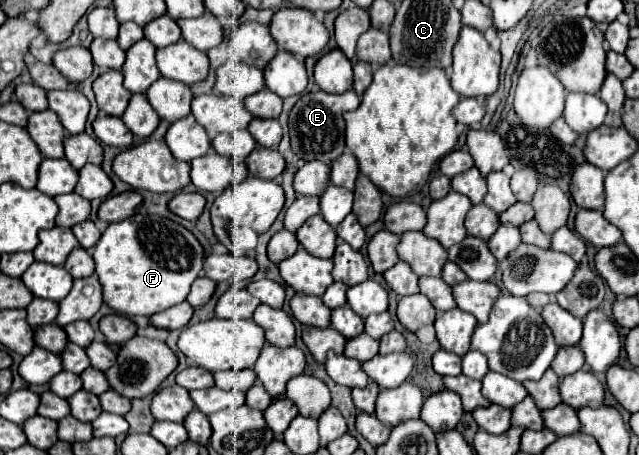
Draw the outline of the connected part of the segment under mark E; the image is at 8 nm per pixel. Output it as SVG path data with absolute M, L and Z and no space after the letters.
M311 91L303 95L289 113L289 135L291 147L297 157L303 161L327 161L327 165L345 151L345 121L343 113L353 111L359 105L359 97L353 91L331 95L325 91Z

